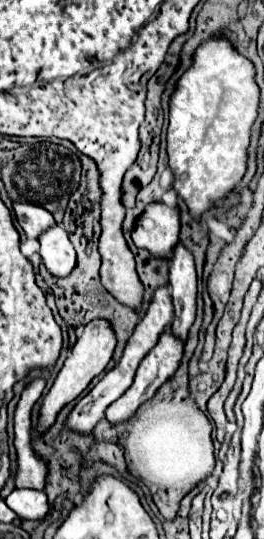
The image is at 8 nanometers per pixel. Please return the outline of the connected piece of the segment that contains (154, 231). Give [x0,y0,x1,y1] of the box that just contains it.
[133,202,179,258]

